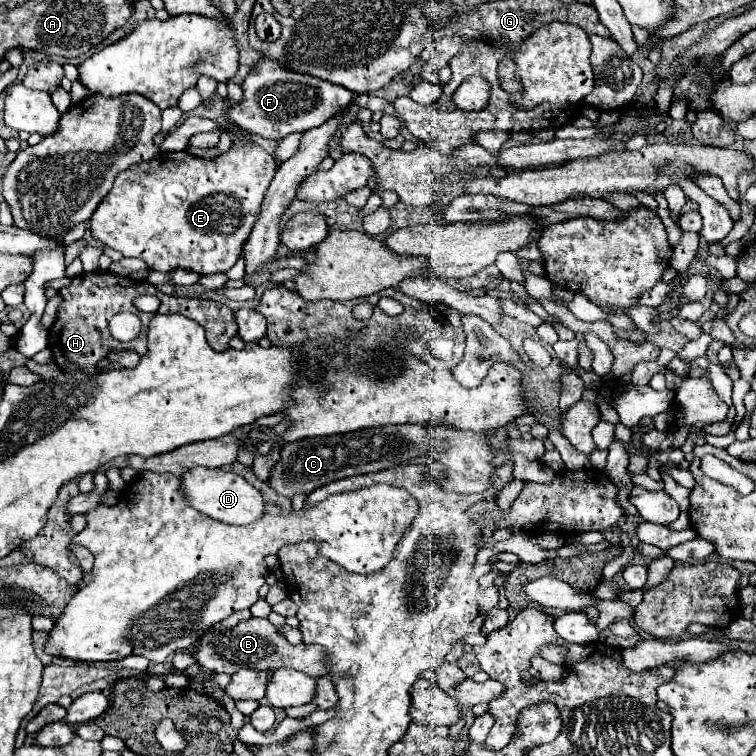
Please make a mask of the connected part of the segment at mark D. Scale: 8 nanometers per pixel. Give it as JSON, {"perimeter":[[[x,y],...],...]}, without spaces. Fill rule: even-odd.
{"perimeter":[[[190,469],[190,473],[182,475],[182,493],[188,505],[224,523],[248,525],[260,519],[260,515],[264,513],[264,501],[260,491],[252,487],[244,477],[224,469]]]}

